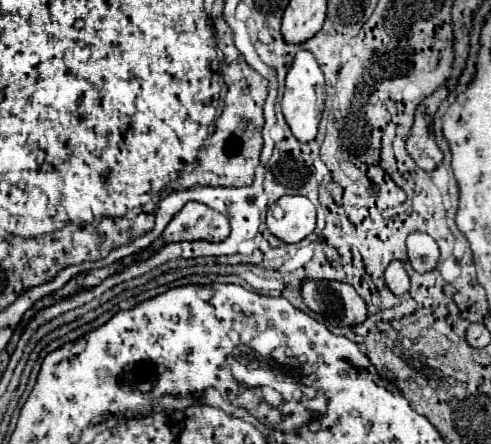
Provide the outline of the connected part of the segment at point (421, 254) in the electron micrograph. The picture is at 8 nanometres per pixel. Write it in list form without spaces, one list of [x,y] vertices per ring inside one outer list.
[[[411,233],[407,237],[409,263],[417,273],[429,273],[439,263],[439,247],[427,233]]]

